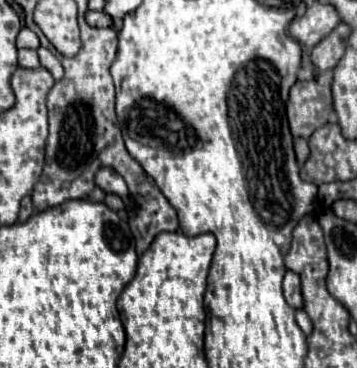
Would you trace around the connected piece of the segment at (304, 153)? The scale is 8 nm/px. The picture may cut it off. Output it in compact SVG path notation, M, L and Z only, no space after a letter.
M297 138L297 140L295 140L295 154L297 154L299 166L303 166L305 160L309 158L309 144L307 144L305 138Z

